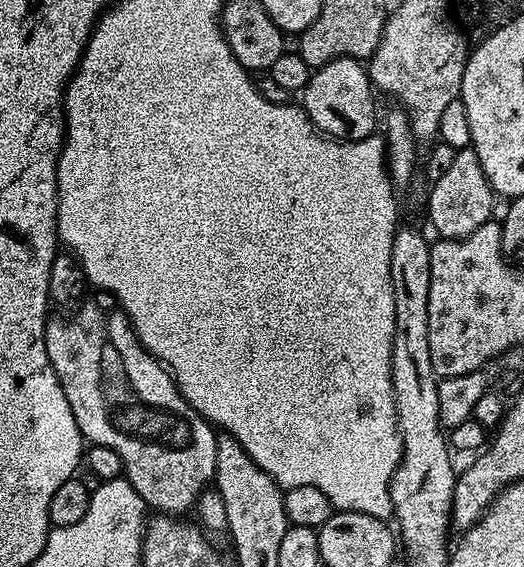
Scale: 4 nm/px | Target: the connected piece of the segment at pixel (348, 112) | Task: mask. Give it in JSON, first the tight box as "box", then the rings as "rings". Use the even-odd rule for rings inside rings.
{"box":[301,58,375,140],"rings":[[[337,58],[312,71],[301,93],[301,107],[324,136],[338,140],[364,140],[375,128],[375,96],[368,69],[353,58]]]}

